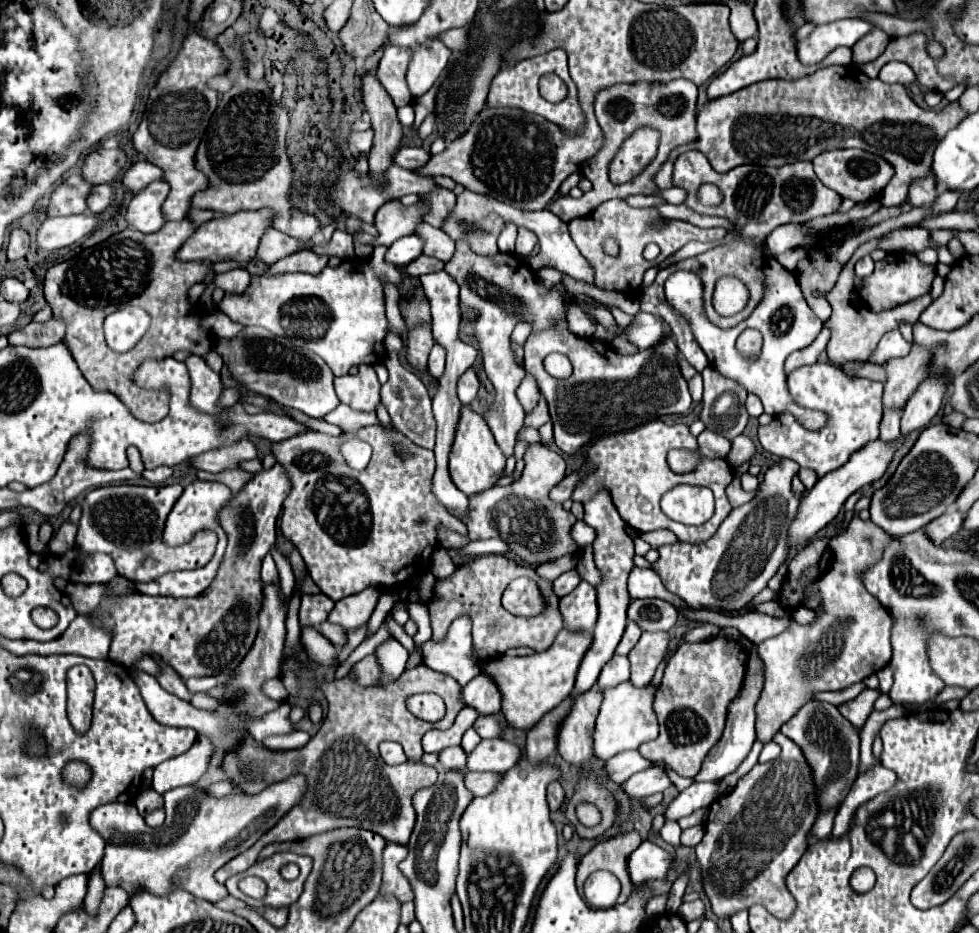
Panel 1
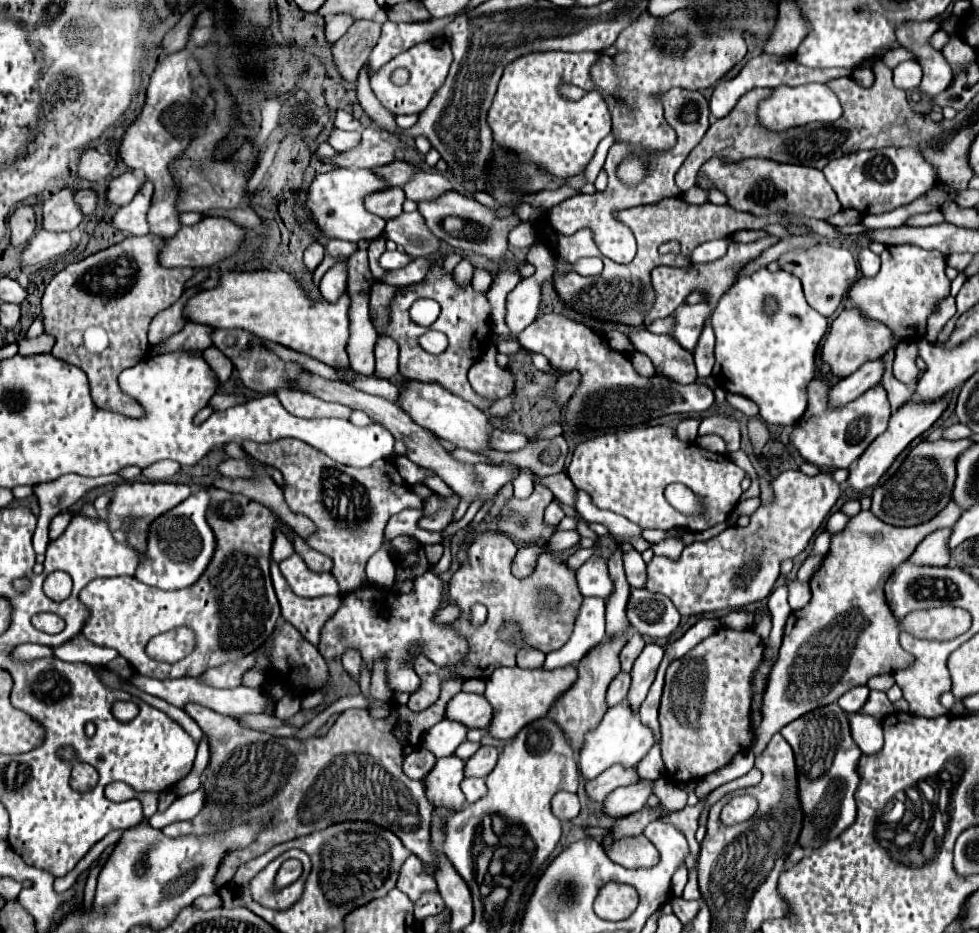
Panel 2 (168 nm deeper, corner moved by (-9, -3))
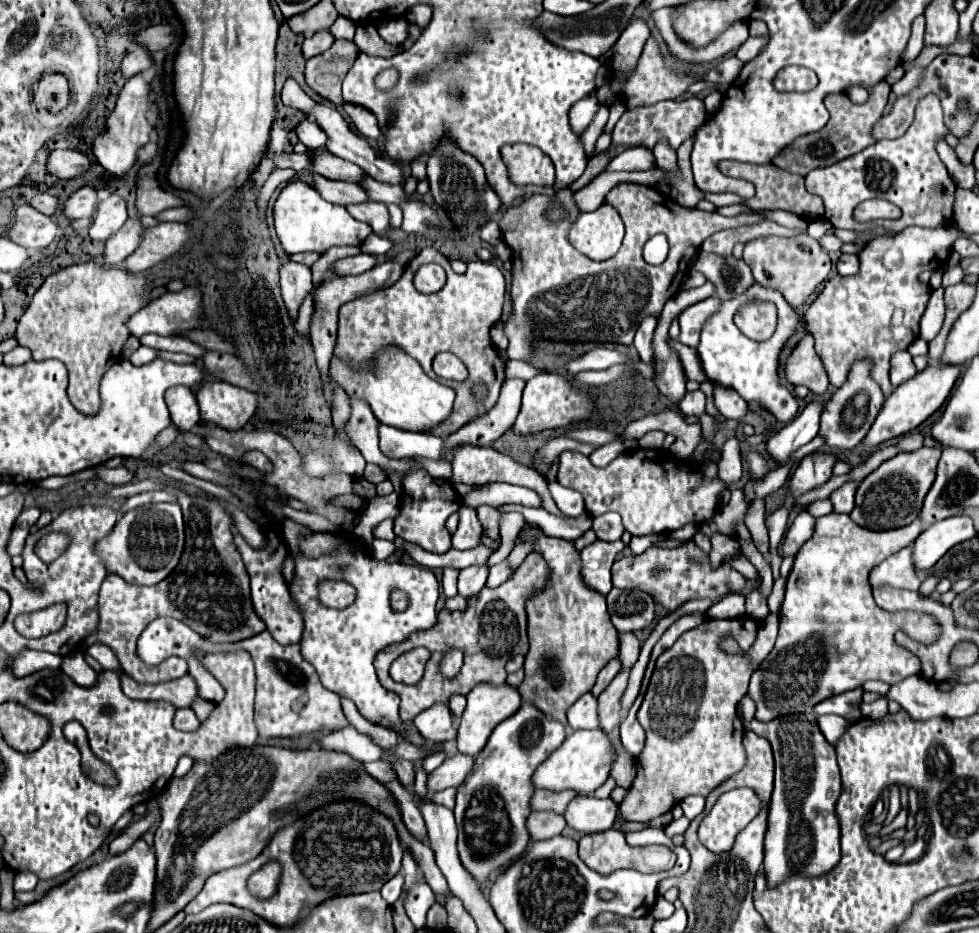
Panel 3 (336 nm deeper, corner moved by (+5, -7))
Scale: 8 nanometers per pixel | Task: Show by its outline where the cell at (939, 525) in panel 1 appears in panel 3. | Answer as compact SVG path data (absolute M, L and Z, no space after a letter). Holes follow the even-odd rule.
M910 547L898 551L896 555L884 559L880 565L876 565L870 571L870 585L872 587L896 587L896 589L908 589L908 591L918 591L920 579L916 575L916 569L912 567L910 559Z

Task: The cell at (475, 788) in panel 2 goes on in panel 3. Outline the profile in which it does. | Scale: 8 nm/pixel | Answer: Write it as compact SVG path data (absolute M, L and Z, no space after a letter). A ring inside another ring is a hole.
M444 789L444 791L438 791L432 795L432 801L436 805L444 805L448 809L454 809L454 795L456 795L456 789Z

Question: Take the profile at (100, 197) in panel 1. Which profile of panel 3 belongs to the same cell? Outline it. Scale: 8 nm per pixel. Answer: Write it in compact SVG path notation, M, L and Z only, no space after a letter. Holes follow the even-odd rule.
M48 193L36 195L36 197L30 201L30 205L32 205L36 211L44 213L44 215L54 215L54 213L58 213L58 199L52 197L52 195L48 195Z

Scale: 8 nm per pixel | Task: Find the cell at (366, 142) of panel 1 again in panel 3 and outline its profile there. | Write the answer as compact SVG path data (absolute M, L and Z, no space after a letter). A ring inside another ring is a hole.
M302 119L296 125L296 135L298 135L298 141L302 141L308 149L316 149L326 143L326 135L322 135L322 131L312 121L306 121L306 119Z

